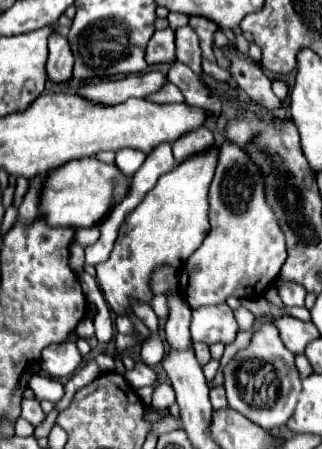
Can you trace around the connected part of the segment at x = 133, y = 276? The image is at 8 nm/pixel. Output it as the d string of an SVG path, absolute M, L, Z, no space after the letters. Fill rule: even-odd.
M218 148L198 152L182 160L172 172L160 176L156 186L146 198L126 216L120 226L120 236L110 252L110 258L96 266L96 278L104 292L106 302L116 314L124 314L130 304L128 298L140 298L150 302L150 276L160 264L180 268L188 254L192 254L206 238L208 224L208 186L212 182L218 162Z

